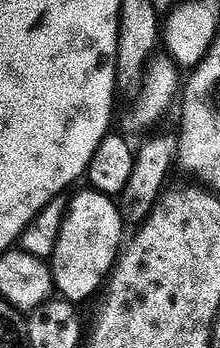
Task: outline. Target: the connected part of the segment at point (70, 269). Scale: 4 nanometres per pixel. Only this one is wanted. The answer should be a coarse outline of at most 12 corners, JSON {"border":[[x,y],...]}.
{"border":[[71,196],[50,258],[55,290],[83,305],[122,254],[113,196]]}

